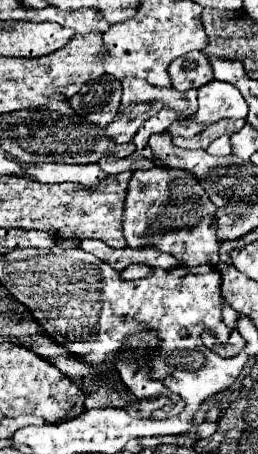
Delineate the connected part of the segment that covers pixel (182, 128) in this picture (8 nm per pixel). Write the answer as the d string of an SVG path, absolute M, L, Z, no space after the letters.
M189 119L185 121L179 121L179 123L173 123L165 133L169 135L179 135L179 137L195 137L197 133L201 133L205 129L205 125L199 125L199 123L191 123Z

